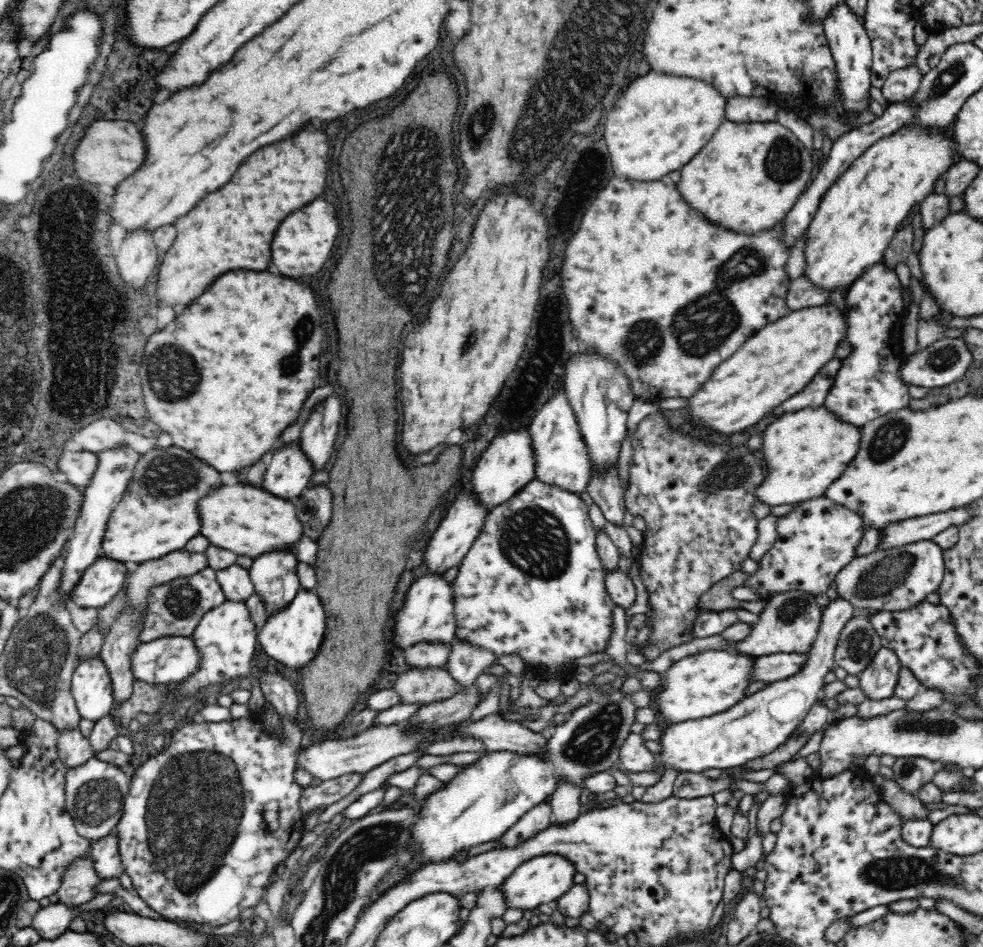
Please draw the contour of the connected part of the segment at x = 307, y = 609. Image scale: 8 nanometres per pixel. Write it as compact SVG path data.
M302 589L288 607L269 615L266 624L257 634L257 643L268 657L284 667L296 668L300 671L312 660L316 660L322 650L326 627L327 616L320 603L319 595Z

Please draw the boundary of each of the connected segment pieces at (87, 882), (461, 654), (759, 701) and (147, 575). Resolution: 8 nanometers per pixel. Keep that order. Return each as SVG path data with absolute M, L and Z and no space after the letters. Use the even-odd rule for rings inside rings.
M90 856L74 861L65 872L61 887L57 890L58 902L69 907L80 907L95 898L94 886L100 882Z
M456 638L452 639L450 648L447 672L457 684L461 685L462 694L475 685L476 679L483 674L482 671L485 668L498 660L492 652L476 646L461 644Z
M840 597L823 608L819 633L807 654L806 665L794 676L770 683L755 694L738 701L738 704L726 712L668 726L658 739L661 750L654 754L656 762L652 770L648 771L658 774L660 778L668 769L677 771L677 774L702 773L709 768L742 766L748 760L766 757L774 752L796 733L810 708L820 700L826 685L826 674L836 666L835 649L838 638L855 612L850 602Z
M187 550L170 552L160 560L148 560L139 563L136 570L127 573L125 582L126 607L138 615L138 629L142 630L149 606L149 594L154 587L166 584L171 580L189 577L208 567L204 553L193 553Z

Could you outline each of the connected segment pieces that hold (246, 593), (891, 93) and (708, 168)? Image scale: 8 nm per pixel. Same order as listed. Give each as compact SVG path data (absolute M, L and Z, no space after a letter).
M236 564L217 570L217 581L228 601L245 603L255 593L249 570Z
M915 64L894 70L884 81L882 88L884 98L890 103L910 99L918 90L923 76Z
M725 120L714 133L714 140L682 168L678 192L688 206L706 216L712 224L724 226L740 234L762 234L780 226L798 198L812 180L812 159L800 140L776 121L750 121L733 123Z

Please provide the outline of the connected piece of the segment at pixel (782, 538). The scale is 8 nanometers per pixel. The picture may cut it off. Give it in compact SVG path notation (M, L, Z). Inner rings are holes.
M822 496L793 505L788 514L777 518L776 530L777 539L771 548L756 560L758 568L754 573L748 574L742 584L743 587L748 587L757 594L758 600L769 600L774 595L788 591L804 591L810 595L810 598L825 594L841 568L856 557L856 549L866 528L858 513Z

